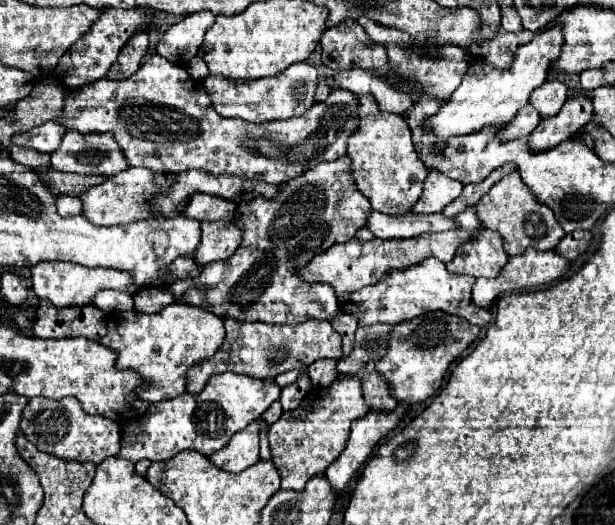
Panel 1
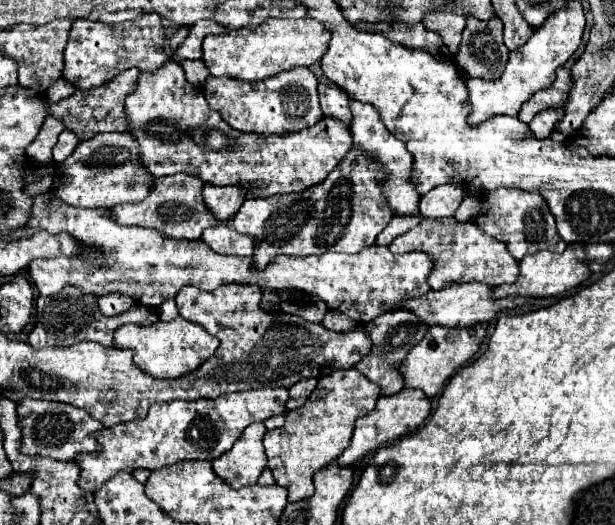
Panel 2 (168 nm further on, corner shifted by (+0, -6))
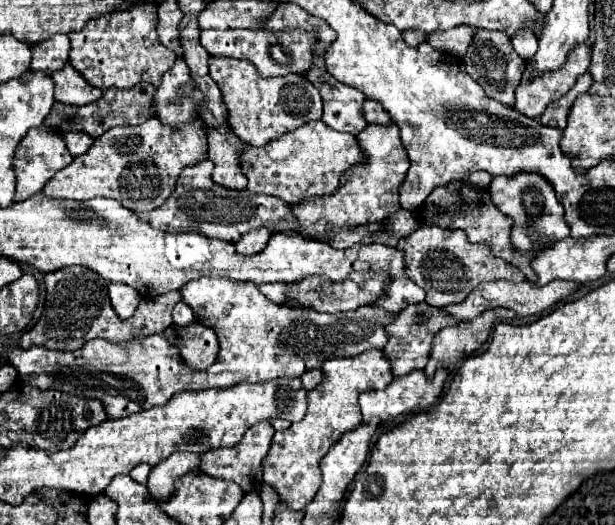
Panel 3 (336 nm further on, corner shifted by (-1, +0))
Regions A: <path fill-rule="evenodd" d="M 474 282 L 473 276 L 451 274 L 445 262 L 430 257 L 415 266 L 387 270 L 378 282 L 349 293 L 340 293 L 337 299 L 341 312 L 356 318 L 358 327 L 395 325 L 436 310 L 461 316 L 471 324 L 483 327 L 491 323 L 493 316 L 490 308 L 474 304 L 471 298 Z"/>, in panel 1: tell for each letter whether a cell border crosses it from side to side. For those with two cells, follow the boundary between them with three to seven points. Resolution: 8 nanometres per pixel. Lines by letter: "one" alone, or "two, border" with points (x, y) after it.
A: one

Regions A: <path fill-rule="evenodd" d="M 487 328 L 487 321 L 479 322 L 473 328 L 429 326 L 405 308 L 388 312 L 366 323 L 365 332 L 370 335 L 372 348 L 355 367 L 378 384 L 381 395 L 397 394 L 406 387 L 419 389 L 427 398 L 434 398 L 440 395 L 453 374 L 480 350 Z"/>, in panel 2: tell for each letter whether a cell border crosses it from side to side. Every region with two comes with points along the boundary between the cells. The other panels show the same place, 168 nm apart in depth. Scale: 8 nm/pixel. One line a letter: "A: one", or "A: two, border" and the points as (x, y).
A: two, border (429, 326), (423, 337), (399, 366), (405, 386)

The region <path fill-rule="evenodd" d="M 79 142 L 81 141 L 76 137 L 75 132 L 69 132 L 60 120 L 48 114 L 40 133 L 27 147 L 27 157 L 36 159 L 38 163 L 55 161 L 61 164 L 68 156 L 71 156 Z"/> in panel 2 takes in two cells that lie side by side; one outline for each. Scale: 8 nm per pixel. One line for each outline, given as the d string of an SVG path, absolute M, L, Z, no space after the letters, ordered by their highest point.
M46 116L42 129L36 138L27 147L27 157L36 159L38 163L53 161L53 148L58 140L58 135L64 131L64 124L54 116Z
M64 129L58 135L58 140L53 148L53 161L57 164L65 162L68 156L74 152L77 148L78 143L81 142L78 137L76 137L75 132L69 132L69 130Z

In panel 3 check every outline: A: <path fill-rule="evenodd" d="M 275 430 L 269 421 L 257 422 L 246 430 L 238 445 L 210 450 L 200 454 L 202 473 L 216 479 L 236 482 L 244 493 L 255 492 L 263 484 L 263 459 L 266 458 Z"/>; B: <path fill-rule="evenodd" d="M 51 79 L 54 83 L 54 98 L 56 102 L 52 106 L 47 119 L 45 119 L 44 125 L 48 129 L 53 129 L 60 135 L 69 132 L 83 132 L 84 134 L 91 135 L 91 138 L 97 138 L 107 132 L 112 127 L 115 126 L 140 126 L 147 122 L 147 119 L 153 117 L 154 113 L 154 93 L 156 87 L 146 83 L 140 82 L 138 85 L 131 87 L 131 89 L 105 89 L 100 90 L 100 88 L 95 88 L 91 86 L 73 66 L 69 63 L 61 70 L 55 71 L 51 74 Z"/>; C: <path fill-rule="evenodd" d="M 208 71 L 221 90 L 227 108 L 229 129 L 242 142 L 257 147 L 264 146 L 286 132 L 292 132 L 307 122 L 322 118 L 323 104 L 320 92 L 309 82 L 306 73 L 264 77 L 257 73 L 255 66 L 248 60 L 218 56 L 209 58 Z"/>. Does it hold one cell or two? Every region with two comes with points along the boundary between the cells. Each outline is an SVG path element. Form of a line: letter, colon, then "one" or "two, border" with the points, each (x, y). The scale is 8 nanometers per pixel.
A: one
B: two, border (102, 90), (97, 98), (82, 105), (75, 106), (56, 102)
C: one

